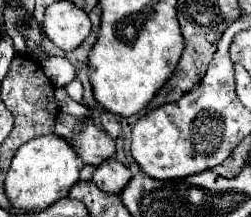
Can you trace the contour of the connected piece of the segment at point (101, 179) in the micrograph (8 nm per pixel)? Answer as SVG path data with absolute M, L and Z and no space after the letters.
M109 158L107 162L101 162L95 168L95 174L91 178L101 190L109 192L109 194L119 194L125 184L131 180L131 172L127 166L123 166L119 160Z

